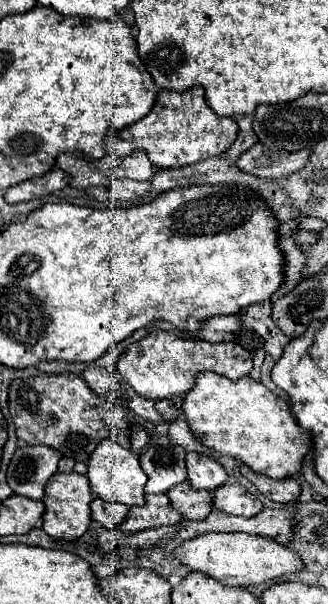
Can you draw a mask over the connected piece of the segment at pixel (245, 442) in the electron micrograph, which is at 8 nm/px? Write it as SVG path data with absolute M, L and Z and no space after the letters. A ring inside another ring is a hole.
M202 371L196 375L192 391L186 393L182 411L190 431L202 445L222 455L240 459L256 473L274 479L298 473L310 445L310 431L298 427L288 403L250 377L230 381L224 375Z

